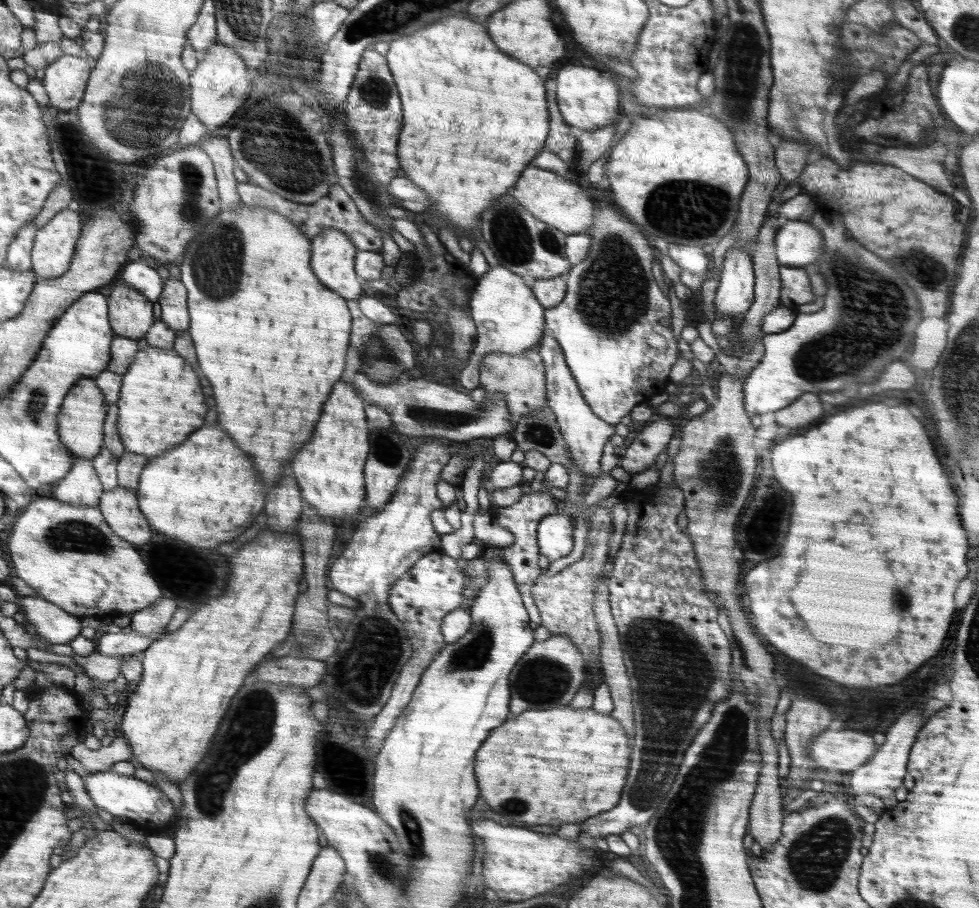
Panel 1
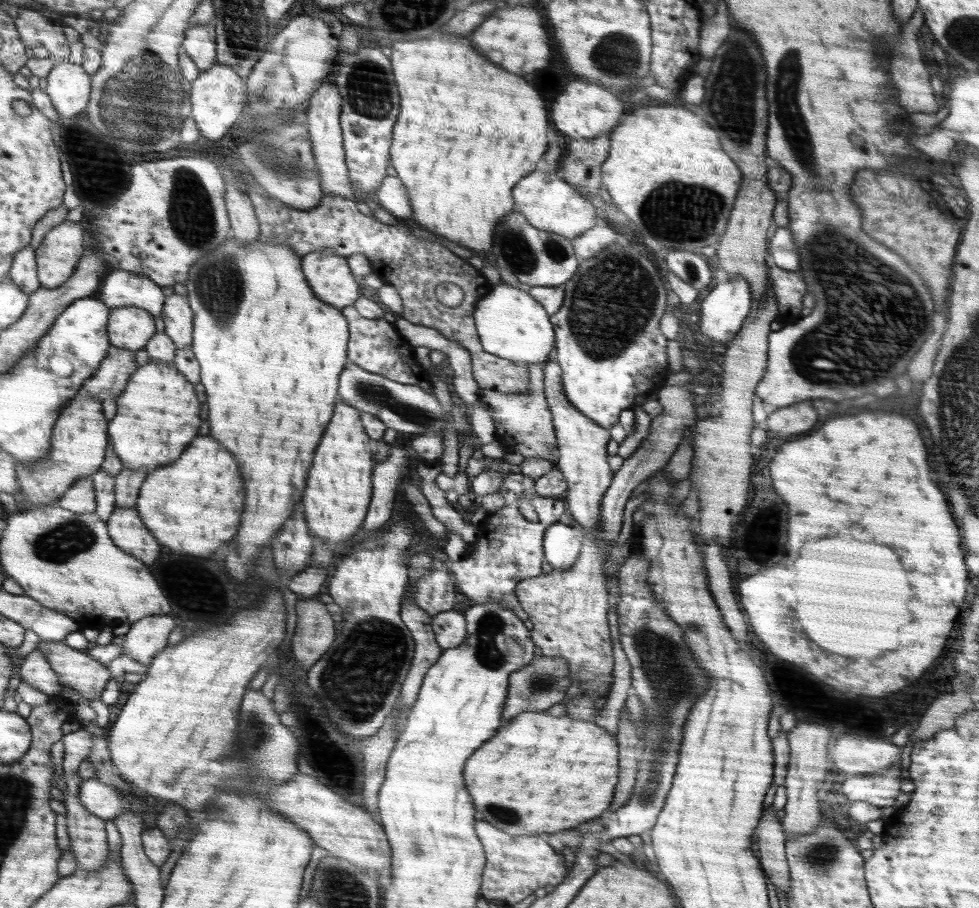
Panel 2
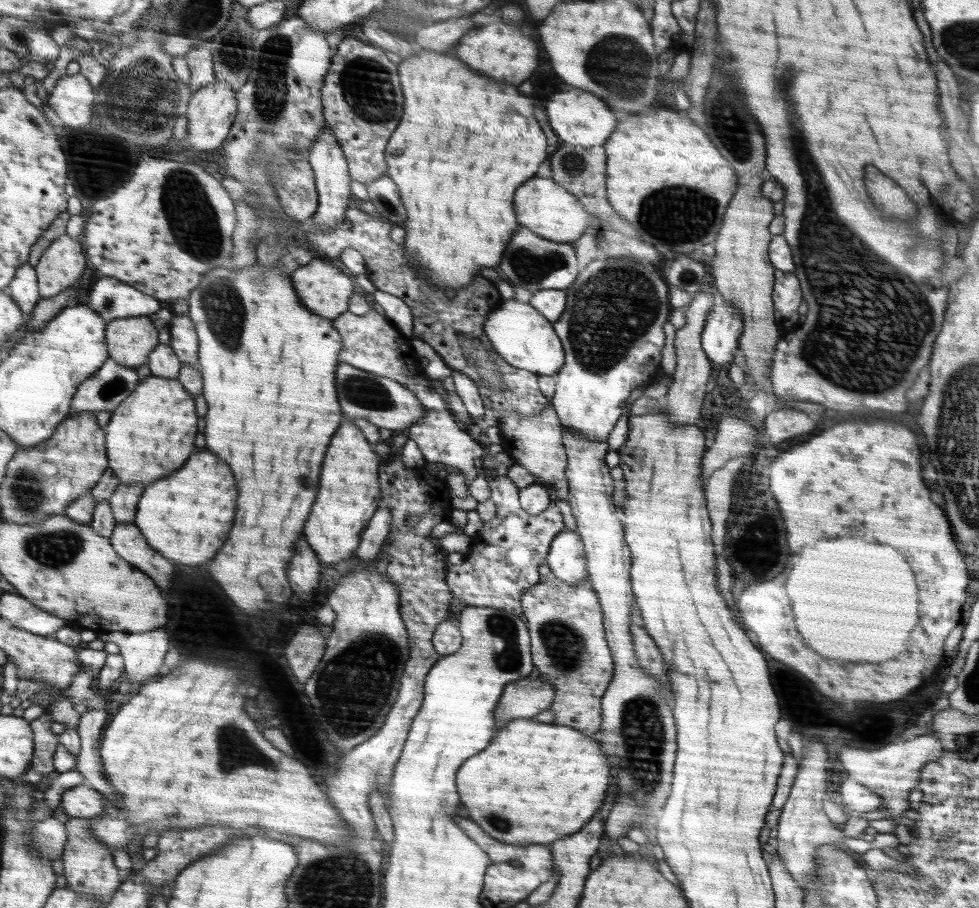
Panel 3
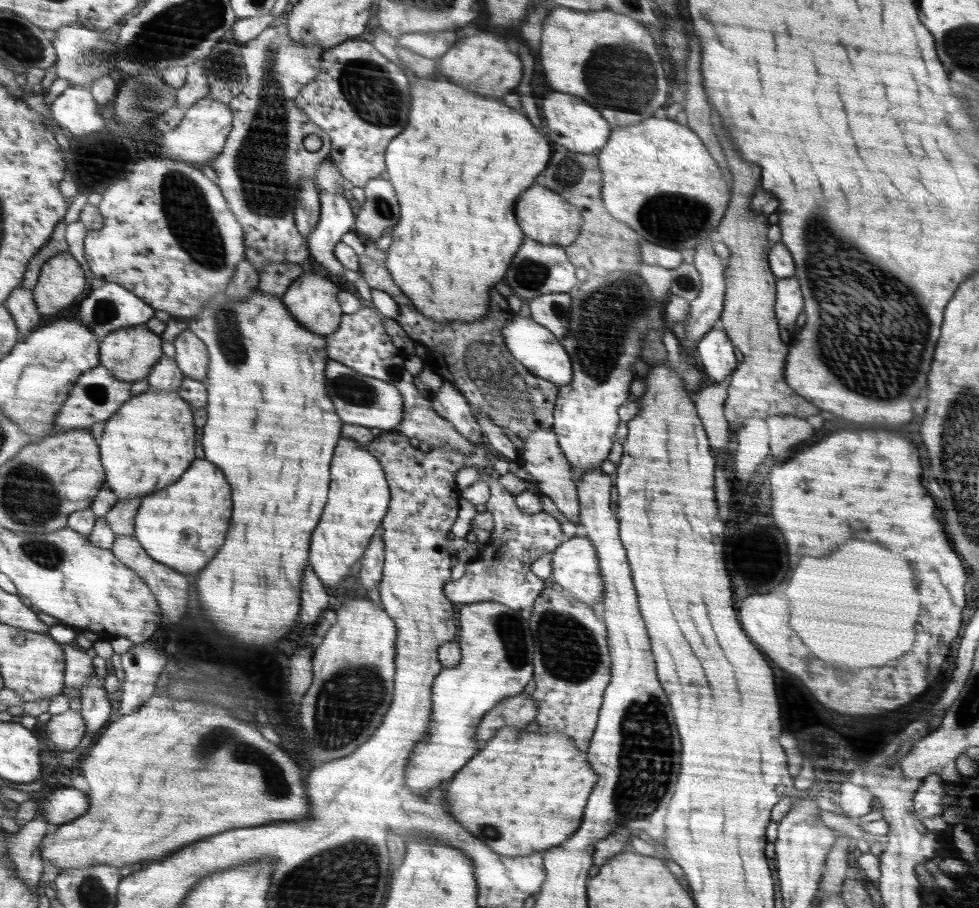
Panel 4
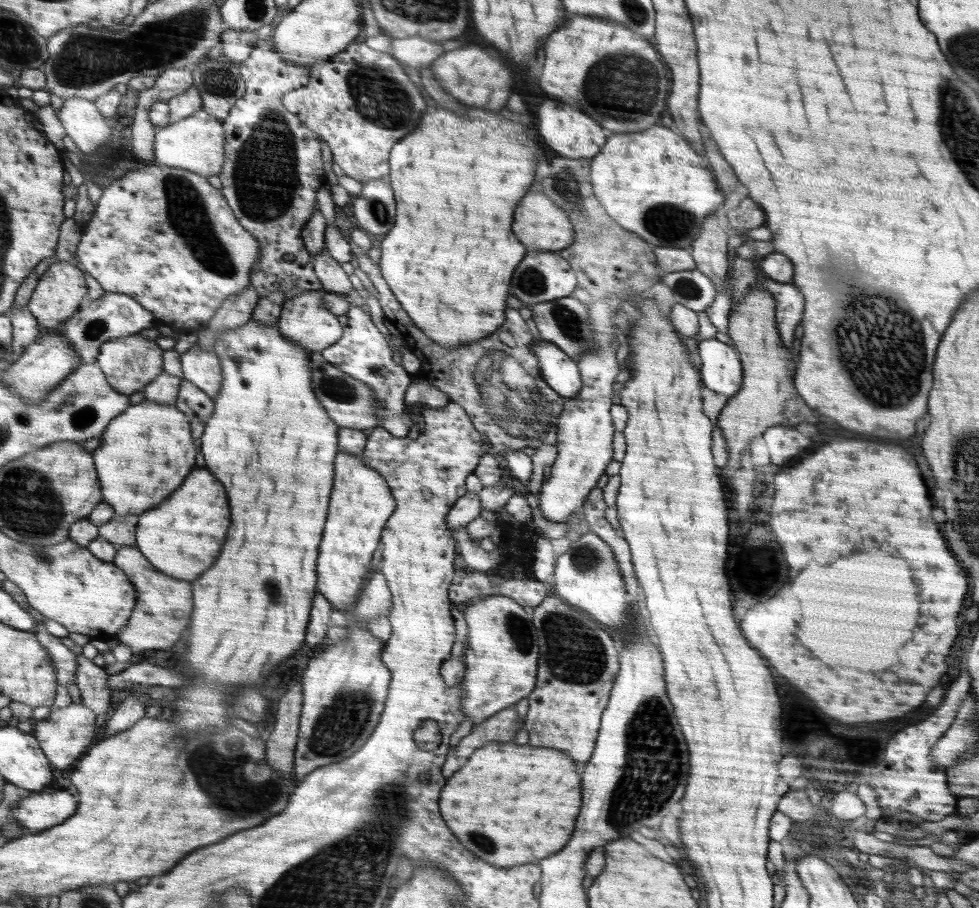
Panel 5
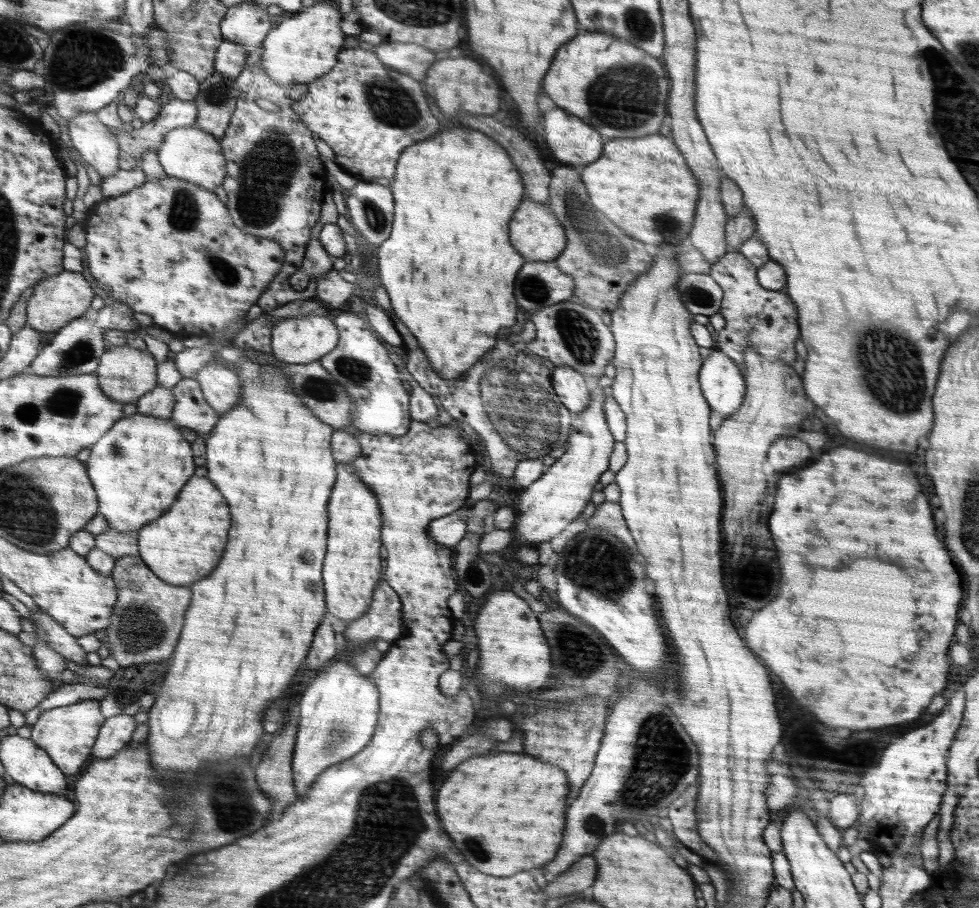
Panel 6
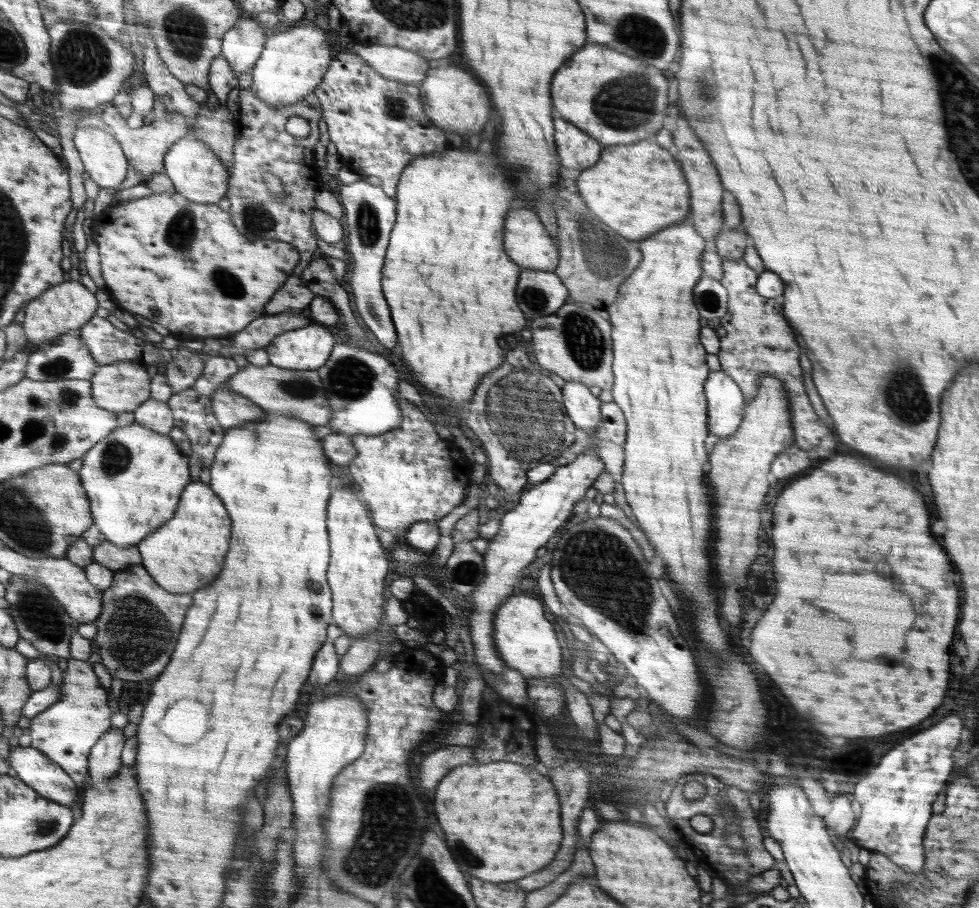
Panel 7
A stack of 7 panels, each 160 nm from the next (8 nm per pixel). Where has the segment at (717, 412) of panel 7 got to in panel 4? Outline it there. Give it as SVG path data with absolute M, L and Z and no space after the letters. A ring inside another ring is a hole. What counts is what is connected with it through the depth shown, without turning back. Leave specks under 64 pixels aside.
M711 329L700 340L695 348L701 360L701 370L716 383L727 383L728 378L735 371L736 361L735 345L726 331Z

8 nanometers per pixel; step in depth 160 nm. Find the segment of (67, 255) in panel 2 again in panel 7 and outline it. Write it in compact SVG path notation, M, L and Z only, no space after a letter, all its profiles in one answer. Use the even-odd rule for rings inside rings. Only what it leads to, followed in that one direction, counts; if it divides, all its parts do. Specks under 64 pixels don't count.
M64 281L62 284L50 287L26 305L25 318L21 325L29 346L43 347L54 343L68 331L79 330L86 326L94 318L96 310L98 310L98 304L92 292L88 292L80 282Z

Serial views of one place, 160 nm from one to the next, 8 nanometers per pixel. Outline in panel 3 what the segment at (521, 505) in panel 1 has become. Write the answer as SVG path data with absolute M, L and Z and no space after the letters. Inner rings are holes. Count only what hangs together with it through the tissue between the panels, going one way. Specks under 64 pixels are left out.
M501 474L486 476L491 493L489 499L495 504L495 517L483 524L477 542L482 546L478 555L467 554L460 565L448 565L448 588L457 600L476 607L488 607L512 612L522 616L520 604L524 590L538 584L542 577L537 571L545 562L551 542L563 530L563 515L553 503L539 515L528 514L519 503L519 490L508 477Z

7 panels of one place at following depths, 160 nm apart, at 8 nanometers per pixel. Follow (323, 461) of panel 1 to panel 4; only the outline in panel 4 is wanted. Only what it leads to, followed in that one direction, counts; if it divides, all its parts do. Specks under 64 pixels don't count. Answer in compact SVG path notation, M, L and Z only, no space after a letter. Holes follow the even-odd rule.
M351 438L340 440L340 448L336 448L336 464L332 464L332 500L328 500L328 508L324 508L320 530L316 528L316 536L312 536L310 566L325 587L336 589L336 585L346 578L352 564L356 564L368 548L384 514L390 510L390 486L386 484L385 472L374 456Z

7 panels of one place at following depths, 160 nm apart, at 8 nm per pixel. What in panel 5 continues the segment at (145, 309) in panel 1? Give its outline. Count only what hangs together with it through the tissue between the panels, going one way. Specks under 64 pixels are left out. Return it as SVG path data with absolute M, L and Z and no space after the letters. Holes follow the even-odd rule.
M139 333L130 334L102 344L96 362L116 392L131 395L142 391L147 384L158 378L162 372L162 349L154 340L148 340Z

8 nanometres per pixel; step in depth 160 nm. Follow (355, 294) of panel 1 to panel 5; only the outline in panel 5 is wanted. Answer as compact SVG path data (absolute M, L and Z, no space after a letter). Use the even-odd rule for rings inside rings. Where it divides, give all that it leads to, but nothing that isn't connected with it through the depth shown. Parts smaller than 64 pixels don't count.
M312 290L299 294L295 299L283 302L283 312L280 315L278 327L284 337L294 340L295 344L303 345L303 348L311 353L321 352L331 344L338 343L343 336L343 325L339 317L332 313L323 304L324 290Z

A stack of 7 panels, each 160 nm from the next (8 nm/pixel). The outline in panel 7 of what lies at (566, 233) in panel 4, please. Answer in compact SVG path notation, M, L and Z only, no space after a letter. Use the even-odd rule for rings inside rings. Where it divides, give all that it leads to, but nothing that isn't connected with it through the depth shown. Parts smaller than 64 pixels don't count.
M530 206L520 208L508 216L508 256L522 268L555 272L559 266L556 240L532 210Z

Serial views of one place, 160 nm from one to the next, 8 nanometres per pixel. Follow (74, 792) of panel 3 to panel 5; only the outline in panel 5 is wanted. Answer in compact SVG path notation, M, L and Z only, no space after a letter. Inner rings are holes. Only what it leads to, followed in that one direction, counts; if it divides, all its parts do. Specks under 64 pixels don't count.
M70 790L54 794L24 794L12 808L11 820L28 829L30 833L46 831L62 824L76 812L76 800Z

